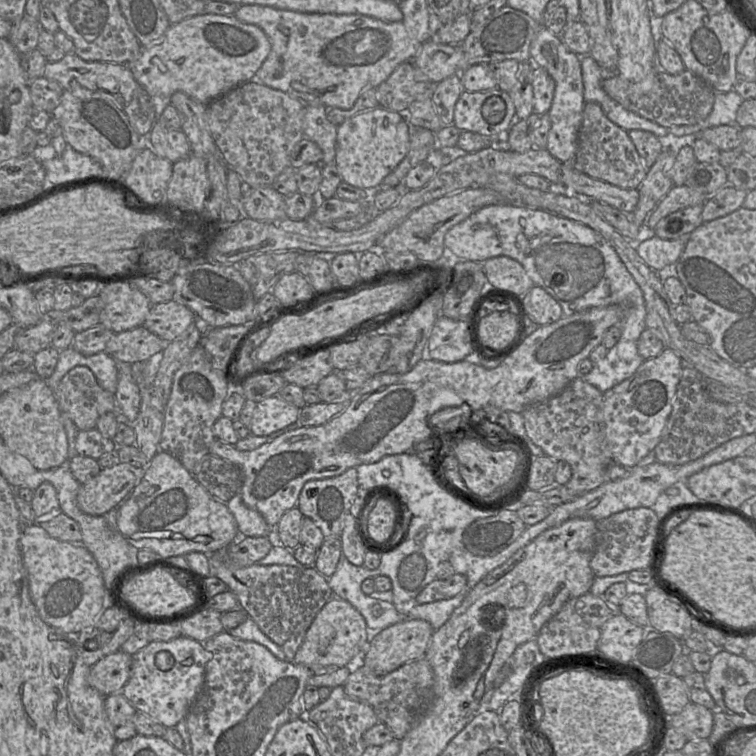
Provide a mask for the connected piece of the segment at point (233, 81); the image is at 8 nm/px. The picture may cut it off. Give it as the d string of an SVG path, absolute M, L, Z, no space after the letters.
M201 14L171 24L165 34L126 65L135 80L158 102L169 102L176 91L208 104L233 88L255 79L267 58L271 43L256 25L238 20L234 15Z

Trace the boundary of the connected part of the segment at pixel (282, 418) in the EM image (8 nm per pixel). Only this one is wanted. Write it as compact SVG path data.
M278 396L267 397L256 404L249 426L250 434L268 436L297 422L299 408Z

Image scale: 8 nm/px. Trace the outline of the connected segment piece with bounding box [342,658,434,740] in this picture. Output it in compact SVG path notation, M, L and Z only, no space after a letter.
M425 658L407 662L385 675L376 675L362 665L349 674L342 686L346 695L370 705L378 723L383 723L396 740L401 740L429 711L434 698L433 670Z

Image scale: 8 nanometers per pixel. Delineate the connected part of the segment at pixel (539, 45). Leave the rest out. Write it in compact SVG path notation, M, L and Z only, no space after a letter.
M542 27L531 43L530 59L534 65L544 68L555 81L554 96L548 111L551 127L546 149L561 163L570 163L576 153L585 105L579 56L565 46L560 35L554 35Z

